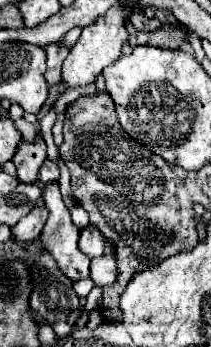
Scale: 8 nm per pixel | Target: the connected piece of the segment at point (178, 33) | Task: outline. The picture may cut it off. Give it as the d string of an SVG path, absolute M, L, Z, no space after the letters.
M127 22L127 30L129 30L129 38L125 42L125 54L131 54L135 46L139 44L147 44L147 46L157 46L157 48L167 48L167 50L179 50L183 42L189 40L189 28L185 28L183 24L175 22L167 22L163 24L159 30L155 32L137 32L129 22Z

